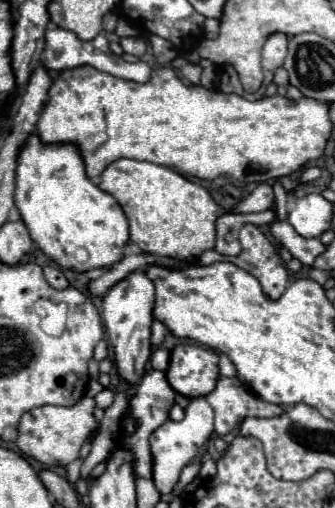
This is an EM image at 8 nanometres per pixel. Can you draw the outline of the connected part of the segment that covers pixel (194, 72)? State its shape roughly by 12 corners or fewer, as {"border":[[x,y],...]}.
{"border":[[182,57],[172,65],[178,67],[190,83],[200,83],[200,65],[192,65]]}

